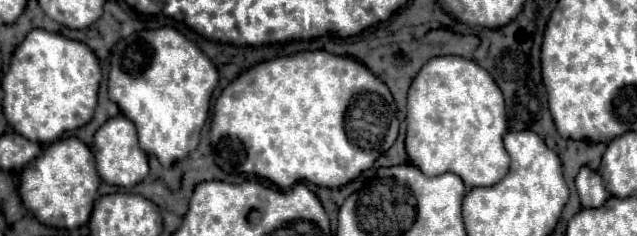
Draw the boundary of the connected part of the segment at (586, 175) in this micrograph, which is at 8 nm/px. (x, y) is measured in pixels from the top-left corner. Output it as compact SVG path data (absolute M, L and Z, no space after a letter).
M582 166L576 176L576 190L582 202L582 208L598 208L602 206L602 200L608 198L608 192L602 184L602 178L598 172L590 170L588 166Z

